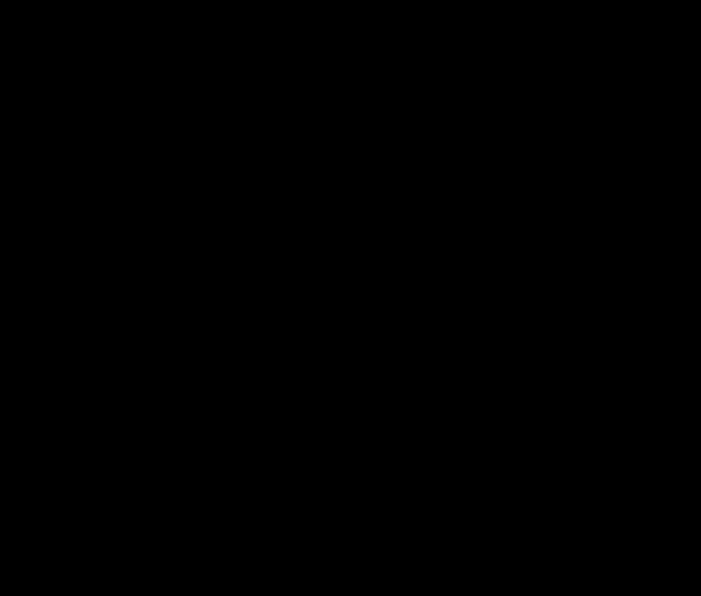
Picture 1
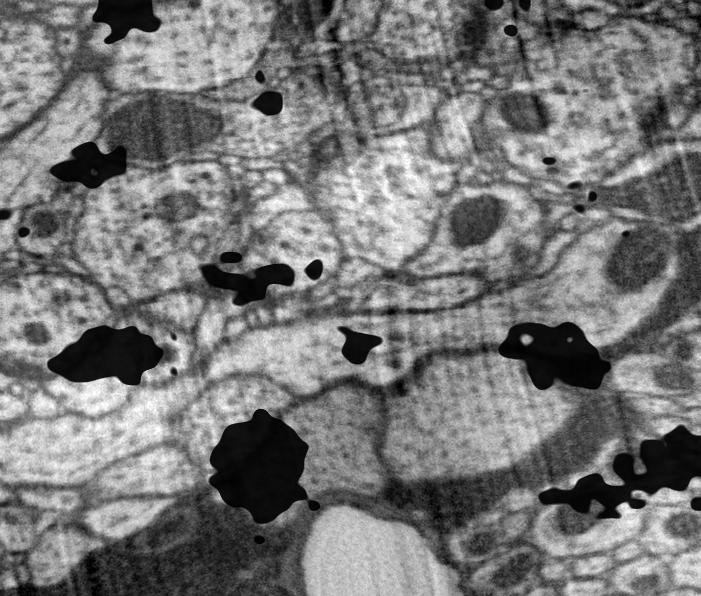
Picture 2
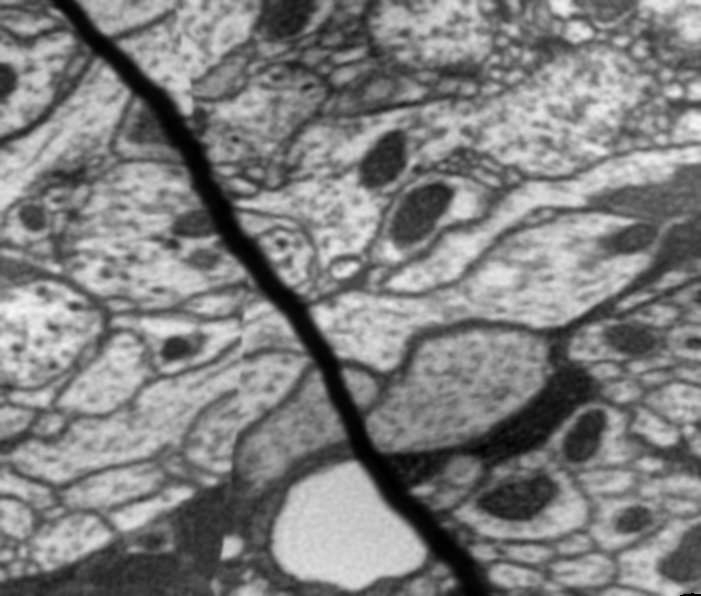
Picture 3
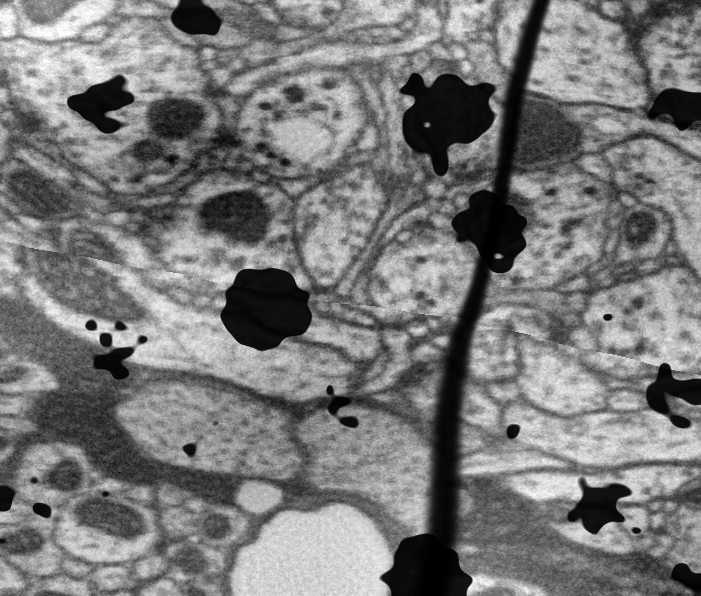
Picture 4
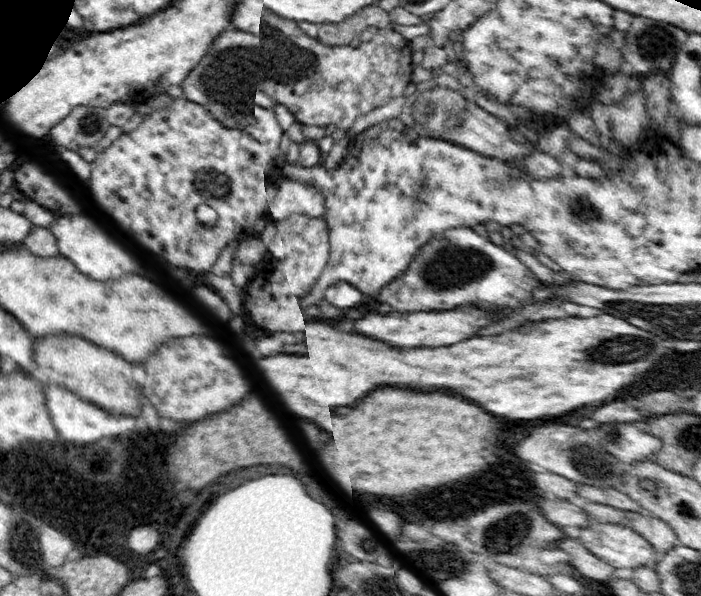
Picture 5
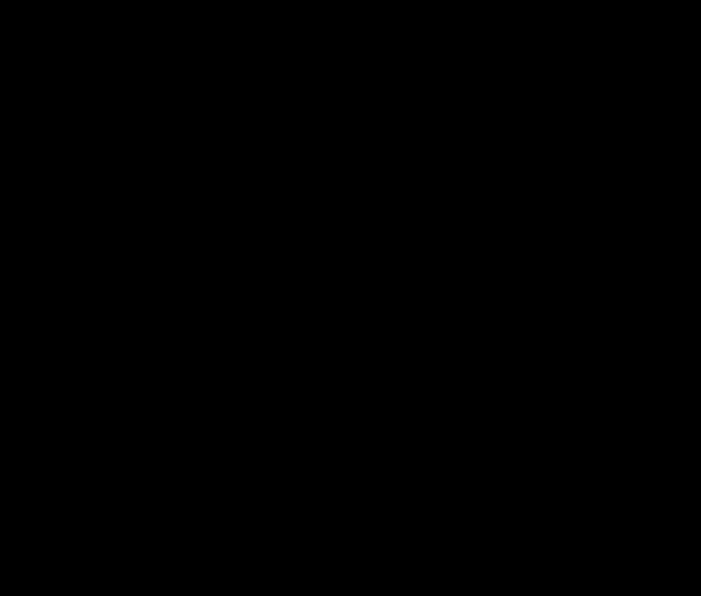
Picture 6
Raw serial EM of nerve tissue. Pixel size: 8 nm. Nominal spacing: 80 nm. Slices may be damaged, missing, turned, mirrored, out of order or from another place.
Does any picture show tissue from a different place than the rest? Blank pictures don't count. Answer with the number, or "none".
none

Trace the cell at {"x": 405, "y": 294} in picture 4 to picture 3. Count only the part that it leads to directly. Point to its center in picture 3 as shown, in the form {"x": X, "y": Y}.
{"x": 281, "y": 260}

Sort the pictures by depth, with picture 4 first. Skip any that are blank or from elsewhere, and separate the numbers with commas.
4, 2, 5, 3

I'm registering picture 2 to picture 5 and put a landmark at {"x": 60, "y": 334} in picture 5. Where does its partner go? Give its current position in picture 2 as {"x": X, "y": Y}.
{"x": 92, "y": 473}

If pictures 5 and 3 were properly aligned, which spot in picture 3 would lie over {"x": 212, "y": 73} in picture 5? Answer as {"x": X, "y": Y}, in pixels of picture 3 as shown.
{"x": 135, "y": 134}

